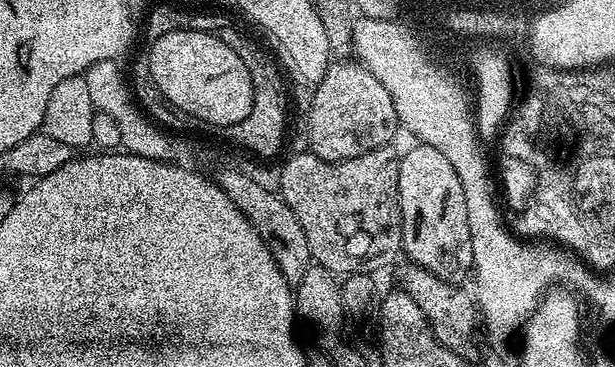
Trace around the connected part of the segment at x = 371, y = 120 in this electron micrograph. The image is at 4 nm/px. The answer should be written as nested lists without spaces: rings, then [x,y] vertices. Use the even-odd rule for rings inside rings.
[[[336,60],[329,65],[322,80],[315,83],[312,103],[308,106],[308,142],[311,153],[317,154],[327,162],[350,160],[354,156],[362,156],[371,150],[378,150],[389,145],[388,142],[398,131],[396,109],[386,88],[356,60]]]

